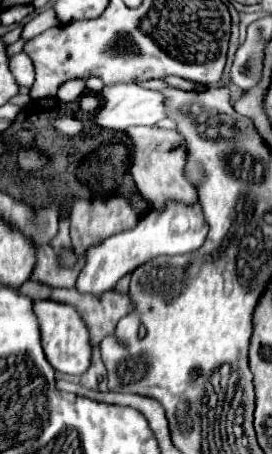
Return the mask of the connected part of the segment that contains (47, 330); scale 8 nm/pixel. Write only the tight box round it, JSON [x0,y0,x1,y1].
[33,300,91,374]

